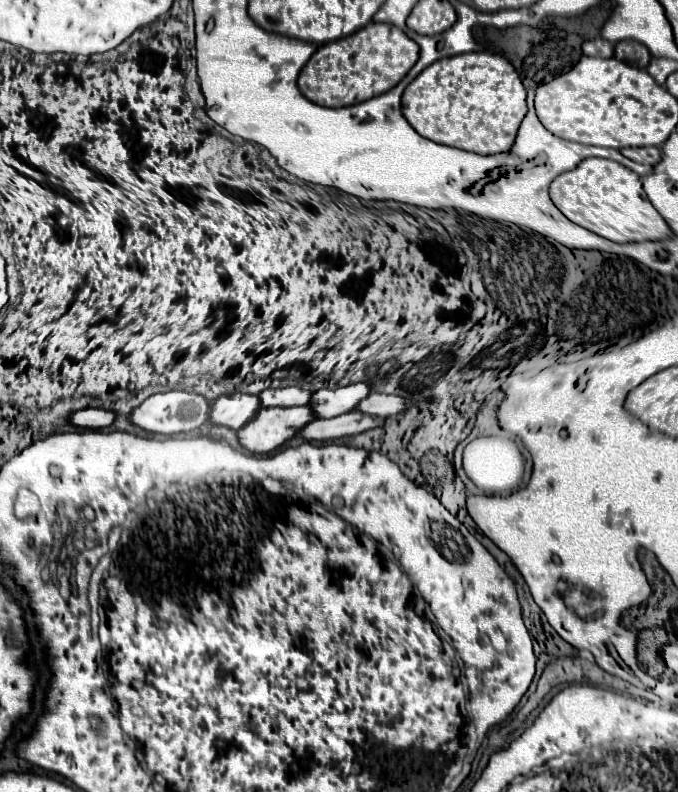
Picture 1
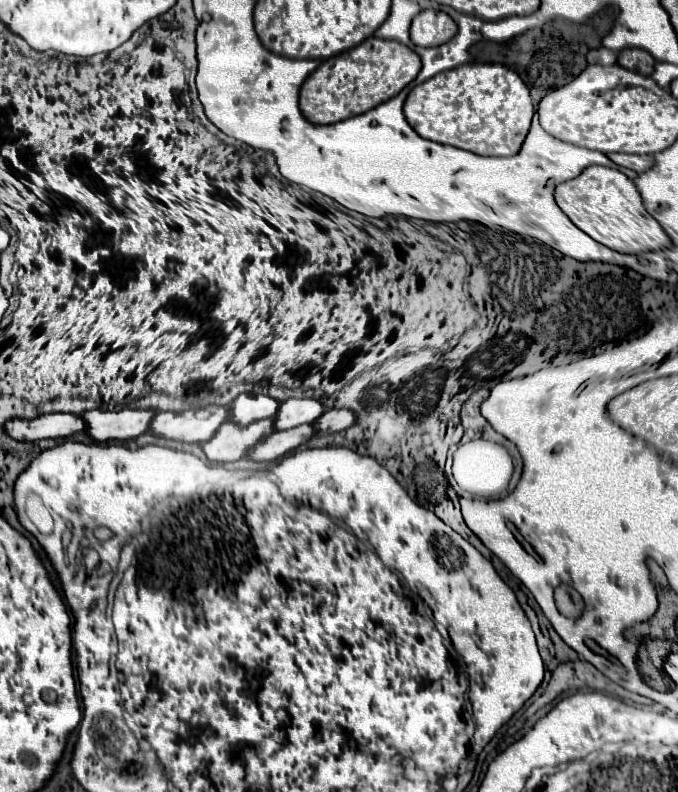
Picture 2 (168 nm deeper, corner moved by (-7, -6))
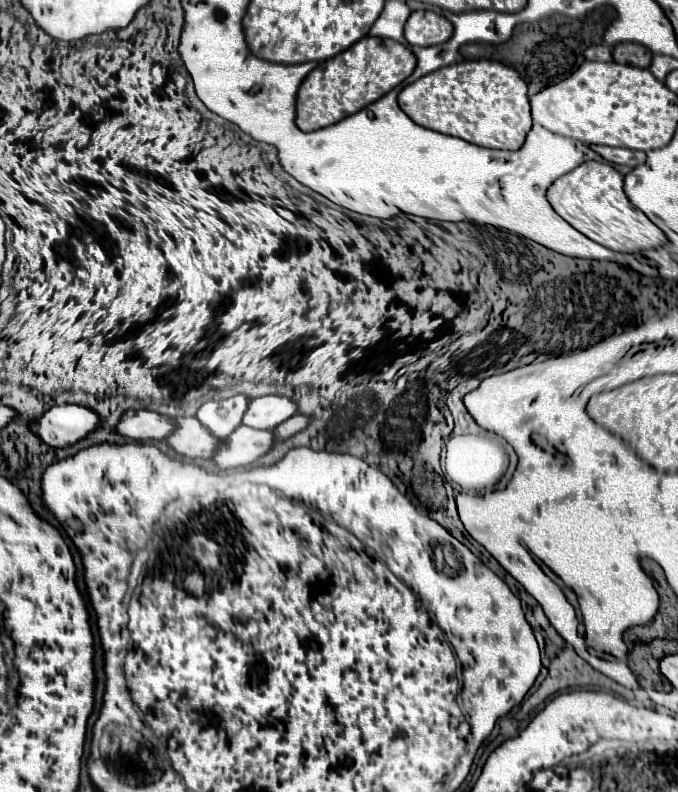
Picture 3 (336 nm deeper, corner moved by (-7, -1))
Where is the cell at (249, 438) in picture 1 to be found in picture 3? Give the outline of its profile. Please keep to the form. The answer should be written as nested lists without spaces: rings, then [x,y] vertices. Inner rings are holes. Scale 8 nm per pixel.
[[[174,418],[176,428],[166,438],[168,446],[186,458],[212,458],[220,440],[216,440],[196,418]]]

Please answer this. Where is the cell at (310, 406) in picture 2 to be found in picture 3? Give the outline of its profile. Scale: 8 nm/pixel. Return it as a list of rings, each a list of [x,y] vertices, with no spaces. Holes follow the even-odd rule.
[[[262,396],[250,400],[250,406],[242,418],[242,424],[258,430],[272,430],[280,422],[296,414],[296,404],[282,396]]]

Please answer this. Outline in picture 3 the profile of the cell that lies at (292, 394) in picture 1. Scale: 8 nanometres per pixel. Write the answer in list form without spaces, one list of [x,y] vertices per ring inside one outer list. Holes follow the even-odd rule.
[[[232,396],[220,402],[204,402],[198,412],[196,418],[202,422],[202,426],[206,426],[206,430],[210,430],[210,434],[214,434],[218,440],[226,438],[232,434],[234,428],[240,426],[242,416],[248,408],[248,398],[246,396]]]

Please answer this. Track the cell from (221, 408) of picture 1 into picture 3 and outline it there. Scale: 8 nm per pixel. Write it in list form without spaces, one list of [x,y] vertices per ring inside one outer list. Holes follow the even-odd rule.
[[[126,410],[116,424],[116,434],[136,442],[162,440],[174,430],[174,420],[150,410]]]

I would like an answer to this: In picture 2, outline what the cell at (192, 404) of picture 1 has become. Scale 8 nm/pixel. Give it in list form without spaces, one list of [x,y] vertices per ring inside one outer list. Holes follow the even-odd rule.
[[[94,409],[82,413],[82,417],[94,441],[128,441],[150,431],[150,419],[154,413],[158,415],[156,409],[122,409],[118,413]]]

